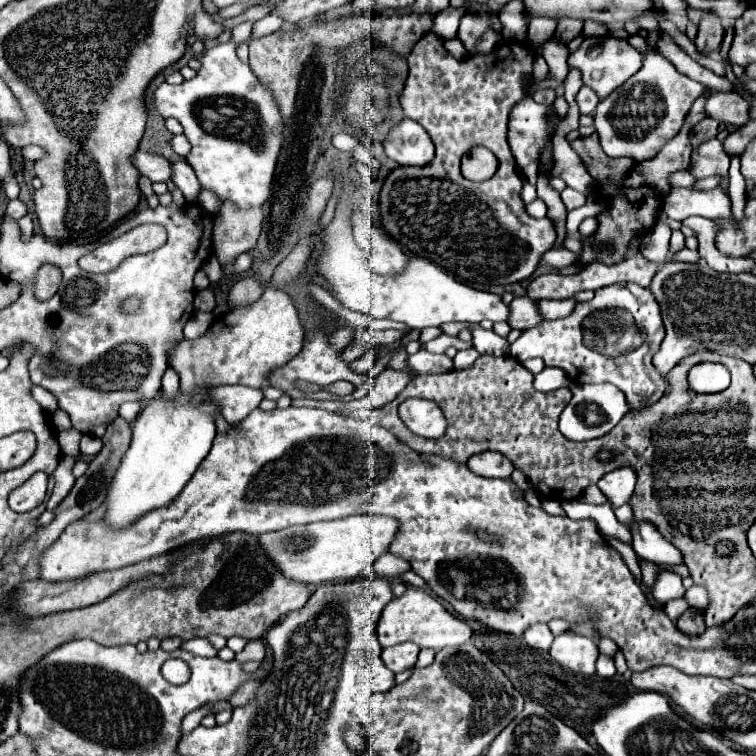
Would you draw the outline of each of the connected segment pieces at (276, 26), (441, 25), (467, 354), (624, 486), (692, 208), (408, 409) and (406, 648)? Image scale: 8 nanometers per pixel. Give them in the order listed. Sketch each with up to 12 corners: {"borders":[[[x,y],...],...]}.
{"borders":[[[268,14],[252,28],[252,38],[280,30],[282,18]],[[468,6],[444,8],[432,16],[430,32],[454,38]],[[458,350],[454,368],[462,370],[472,366],[478,358],[478,350]],[[632,468],[602,476],[598,488],[614,508],[630,500],[636,484]],[[672,188],[664,212],[672,220],[732,218],[724,190]],[[408,398],[400,406],[418,436],[440,438],[446,418],[432,400]],[[402,642],[384,648],[382,660],[398,674],[414,668],[420,646]]]}

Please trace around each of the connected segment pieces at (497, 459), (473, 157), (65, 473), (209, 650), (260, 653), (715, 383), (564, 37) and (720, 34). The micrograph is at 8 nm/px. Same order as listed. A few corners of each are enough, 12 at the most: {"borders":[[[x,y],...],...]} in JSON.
{"borders":[[[500,452],[468,458],[474,474],[510,478],[514,466]],[[484,148],[462,158],[462,174],[472,182],[492,178],[496,156]],[[64,456],[54,470],[56,486],[48,510],[68,496],[76,478],[72,468],[76,458]],[[206,638],[182,642],[180,648],[196,656],[216,656]],[[260,640],[248,641],[235,655],[240,663],[265,657],[265,645]],[[704,362],[688,376],[690,386],[704,394],[730,386],[722,364]],[[560,18],[556,36],[568,44],[582,32],[580,20]],[[708,12],[694,40],[698,52],[714,52],[724,38],[722,22]]]}

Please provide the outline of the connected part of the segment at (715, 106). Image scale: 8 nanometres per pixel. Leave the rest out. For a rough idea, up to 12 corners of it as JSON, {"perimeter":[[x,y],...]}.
{"perimeter":[[714,92],[706,114],[744,126],[750,104],[736,92]]}

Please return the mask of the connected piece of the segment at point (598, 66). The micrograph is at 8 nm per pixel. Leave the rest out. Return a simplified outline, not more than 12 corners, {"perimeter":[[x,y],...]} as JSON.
{"perimeter":[[586,38],[568,58],[606,98],[642,68],[624,38]]}

